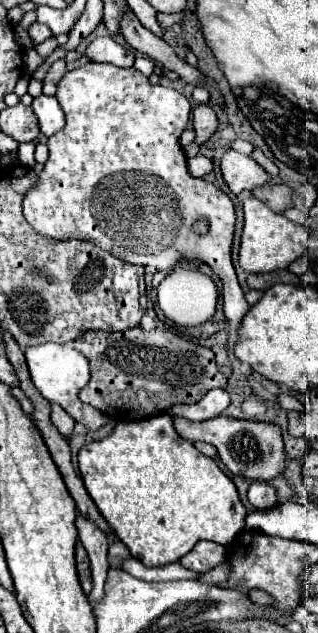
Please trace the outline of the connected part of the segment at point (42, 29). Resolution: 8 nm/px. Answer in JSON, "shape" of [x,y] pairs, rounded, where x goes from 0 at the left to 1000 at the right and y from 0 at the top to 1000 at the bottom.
{"shape":[[[110,35],[91,41],[91,57],[97,57],[104,70],[129,70],[135,63],[148,63],[160,57],[160,47],[154,47],[154,41]]]}

